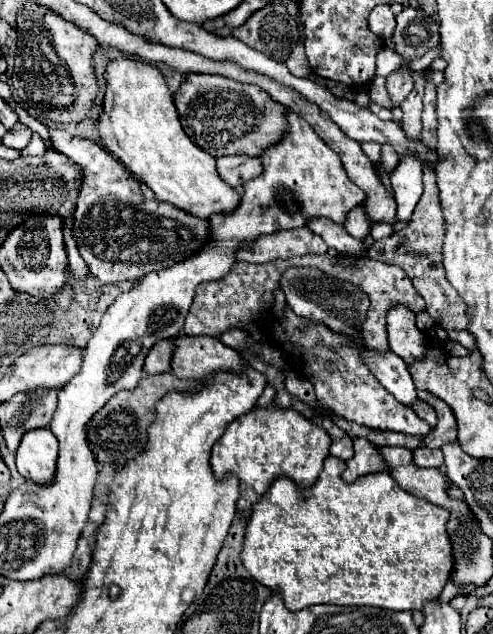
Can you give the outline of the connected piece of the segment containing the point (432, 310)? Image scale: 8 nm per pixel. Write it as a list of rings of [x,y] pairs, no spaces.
[[[432,164],[424,166],[424,194],[412,214],[412,220],[406,228],[394,230],[388,238],[376,240],[370,250],[368,258],[380,260],[384,264],[400,266],[406,276],[410,276],[414,288],[426,302],[426,312],[434,320],[436,326],[446,330],[466,330],[470,324],[470,314],[466,314],[466,302],[450,288],[446,280],[446,268],[442,264],[442,236],[444,236],[444,216],[440,210],[440,194],[436,188],[436,170]]]

